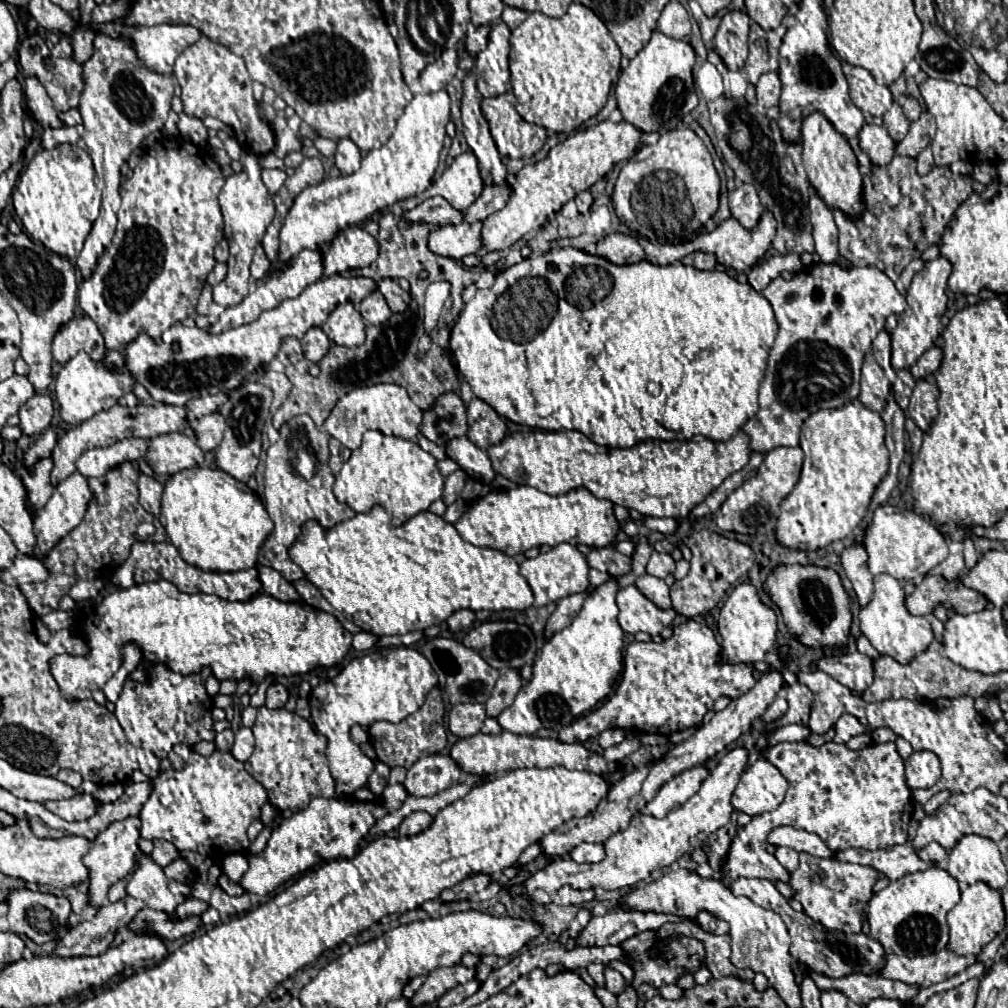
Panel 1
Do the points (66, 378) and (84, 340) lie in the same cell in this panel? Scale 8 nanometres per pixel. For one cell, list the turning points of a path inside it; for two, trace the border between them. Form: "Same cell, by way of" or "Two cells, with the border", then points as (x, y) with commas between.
Two cells, with the border (62, 364), (76, 357), (81, 351), (87, 353), (93, 361), (103, 364), (109, 351)

